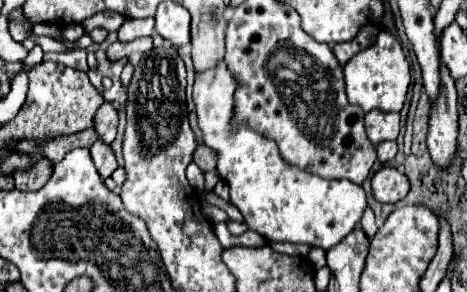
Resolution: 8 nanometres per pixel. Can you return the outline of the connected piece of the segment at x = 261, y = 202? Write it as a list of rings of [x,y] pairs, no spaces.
[[[220,63],[216,69],[210,69],[206,73],[196,73],[194,83],[194,103],[198,111],[198,125],[204,133],[204,143],[212,147],[218,153],[218,175],[230,185],[230,201],[240,209],[244,215],[244,221],[248,229],[260,233],[270,243],[272,241],[290,241],[290,243],[304,243],[310,247],[322,247],[330,249],[338,245],[360,221],[364,209],[366,209],[366,195],[360,185],[346,181],[346,179],[322,179],[318,175],[300,171],[296,167],[288,167],[276,147],[264,147],[264,145],[276,145],[274,141],[266,141],[260,137],[260,133],[238,127],[236,131],[230,129],[232,119],[232,97],[234,97],[236,81],[232,79],[226,63]]]

